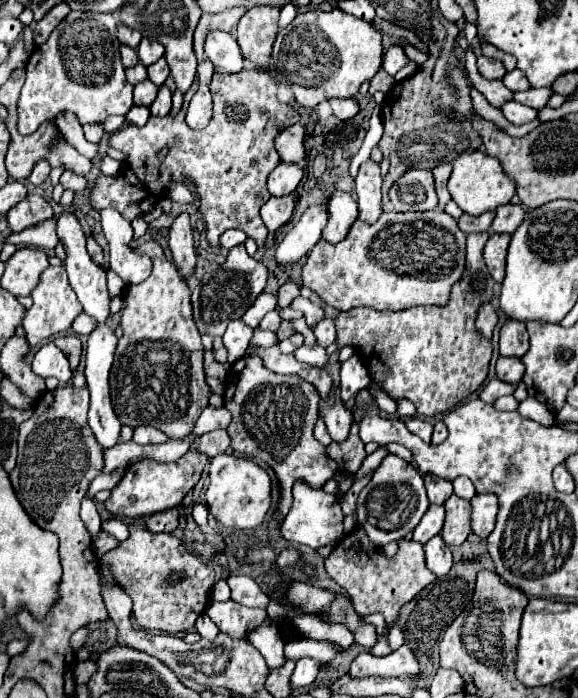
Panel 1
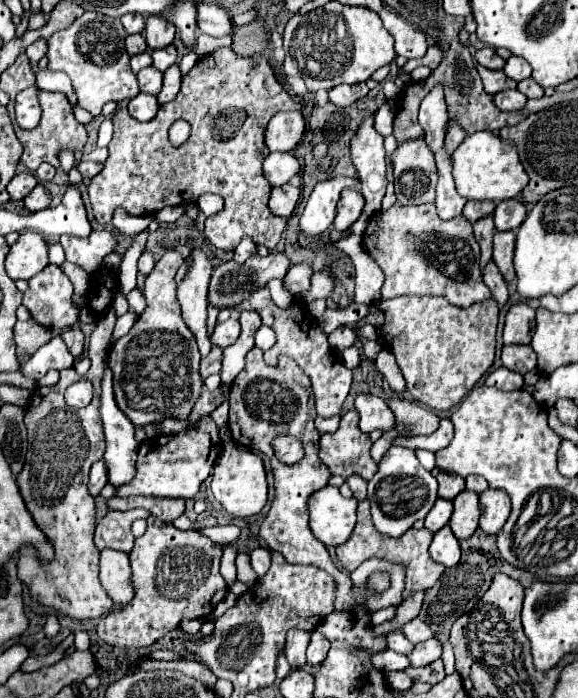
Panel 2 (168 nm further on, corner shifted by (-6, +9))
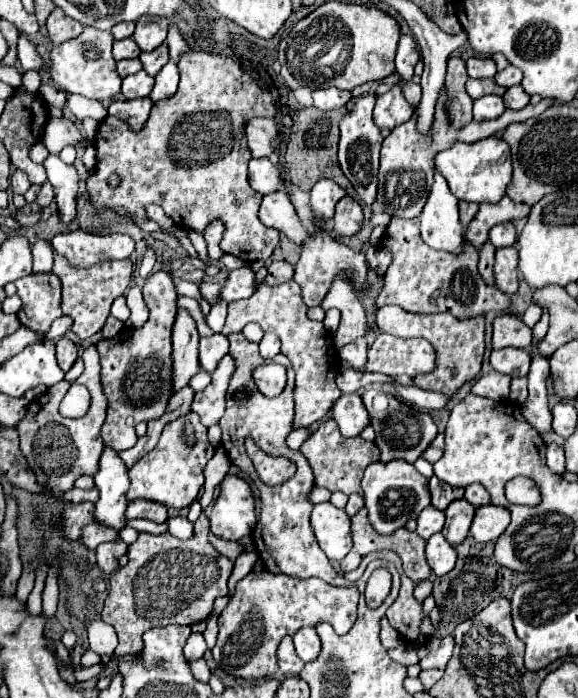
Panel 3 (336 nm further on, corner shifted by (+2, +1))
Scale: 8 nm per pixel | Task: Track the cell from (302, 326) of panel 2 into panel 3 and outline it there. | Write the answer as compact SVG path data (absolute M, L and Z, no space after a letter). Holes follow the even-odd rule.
M287 281L277 287L261 285L249 299L239 299L229 303L223 333L235 333L237 327L247 325L249 321L257 323L263 331L271 331L281 339L281 353L289 357L297 379L295 379L295 419L293 427L309 427L327 417L331 405L341 395L341 389L335 385L337 373L337 351L333 345L331 333L319 321L307 317L307 305L301 299L301 289L295 281Z

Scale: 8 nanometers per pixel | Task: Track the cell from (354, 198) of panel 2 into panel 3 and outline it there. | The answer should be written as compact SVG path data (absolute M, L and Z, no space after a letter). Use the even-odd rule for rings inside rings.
M345 195L339 203L337 203L337 209L335 209L335 217L333 217L333 233L337 237L347 237L347 235L355 235L359 229L361 229L361 223L363 223L363 211L361 211L361 205Z

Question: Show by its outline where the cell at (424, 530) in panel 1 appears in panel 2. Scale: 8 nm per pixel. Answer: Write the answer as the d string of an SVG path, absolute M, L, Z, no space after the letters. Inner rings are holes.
M437 499L433 509L429 511L429 515L425 517L425 527L431 533L437 533L441 527L445 527L449 523L451 513L453 513L453 503L447 499Z

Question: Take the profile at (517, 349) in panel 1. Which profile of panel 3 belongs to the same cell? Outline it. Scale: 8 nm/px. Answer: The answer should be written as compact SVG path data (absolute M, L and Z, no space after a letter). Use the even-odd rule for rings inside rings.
M501 313L493 321L493 349L519 347L525 349L533 341L533 331L523 323L519 315Z

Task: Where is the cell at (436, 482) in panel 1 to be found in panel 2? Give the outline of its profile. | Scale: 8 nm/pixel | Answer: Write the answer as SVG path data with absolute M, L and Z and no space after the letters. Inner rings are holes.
M437 467L431 473L439 481L439 497L441 499L453 501L455 495L459 495L465 489L465 479L463 477L457 477L453 473L445 473L445 471L437 469Z

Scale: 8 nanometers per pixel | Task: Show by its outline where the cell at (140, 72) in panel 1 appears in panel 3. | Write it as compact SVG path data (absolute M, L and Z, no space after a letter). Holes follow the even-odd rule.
M123 59L123 61L117 61L117 73L121 77L127 77L127 75L133 75L137 71L141 71L141 61L139 59Z

